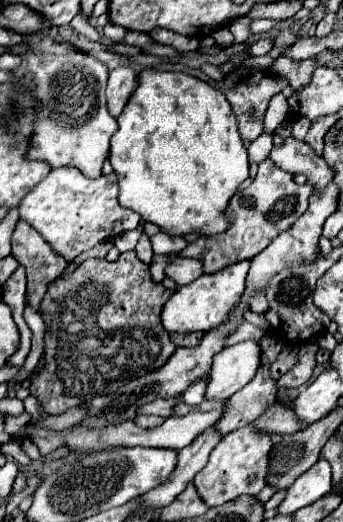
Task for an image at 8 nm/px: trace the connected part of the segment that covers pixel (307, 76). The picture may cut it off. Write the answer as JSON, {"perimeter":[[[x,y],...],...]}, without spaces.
{"perimeter":[[[280,57],[270,71],[276,75],[282,75],[290,81],[292,89],[306,89],[308,81],[312,79],[312,73],[316,69],[316,61],[314,59],[306,59],[306,61],[292,61],[288,57]]]}

